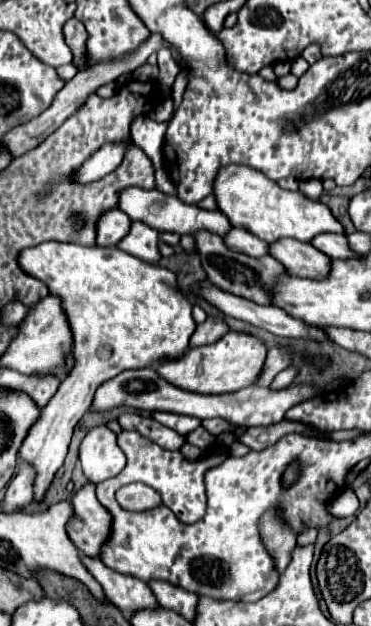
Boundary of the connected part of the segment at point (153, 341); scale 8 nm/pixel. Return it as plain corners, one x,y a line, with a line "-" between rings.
45,241
45,243
39,243
39,245
35,245
35,247
23,249
23,251
19,253
17,263
19,263
19,267
21,267
23,273
27,273
27,275
31,275
31,277
35,277
35,279
41,279
41,281
49,287
49,293
61,299
61,307
63,307
63,313
65,313
65,317
67,317
67,323
69,323
69,327
71,327
73,341
75,341
75,343
73,343
73,355
77,355
77,367
73,367
73,371
63,379
59,391
57,391
57,393
51,397
51,401
41,409
39,419
33,423
33,427
29,429
29,433
27,433
27,437
23,439
23,445
21,445
21,449
19,449
21,461
33,463
33,467
37,467
37,483
35,483
35,491
33,491
35,497
33,497
33,499
35,499
35,501
41,501
43,495
45,495
45,491
49,489
49,485
51,485
51,481
53,481
57,469
59,469
59,467
63,465
63,461
65,461
67,447
69,447
69,441
71,441
71,435
73,435
73,427
75,427
77,421
83,417
83,413
89,409
89,405
91,405
91,401
93,401
93,393
97,391
97,387
99,387
101,383
113,379
113,377
119,375
121,371
151,367
151,365
155,365
155,363
159,363
159,361
179,359
179,357
189,349
189,339
191,339
191,335
193,335
193,331
195,331
195,321
193,321
193,317
191,317
191,303
189,303
189,299
187,299
185,293
177,287
175,273
171,273
171,271
165,269
165,267
159,267
159,265
153,265
153,263
145,263
145,261
141,261
141,259
137,259
137,257
133,257
133,255
129,255
129,253
125,253
125,251
121,251
119,247
99,247
99,245
85,247
85,245
73,245
73,243

